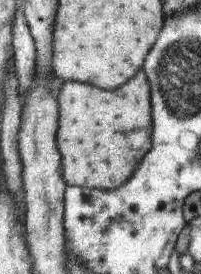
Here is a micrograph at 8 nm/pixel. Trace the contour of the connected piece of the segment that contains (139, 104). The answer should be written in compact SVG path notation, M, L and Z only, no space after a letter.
M140 71L132 83L126 82L118 90L106 90L74 80L64 81L59 100L62 113L59 148L64 156L64 177L68 185L111 190L126 183L152 145L151 93L144 71Z

